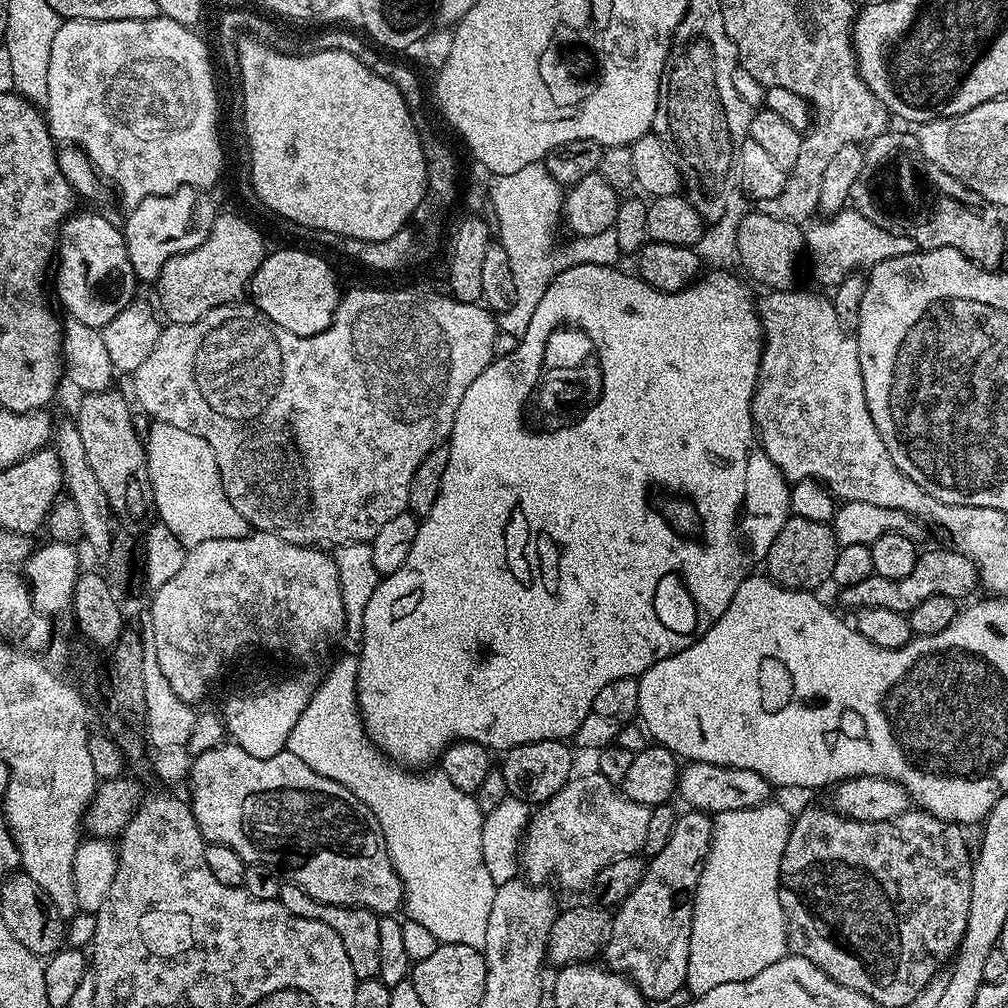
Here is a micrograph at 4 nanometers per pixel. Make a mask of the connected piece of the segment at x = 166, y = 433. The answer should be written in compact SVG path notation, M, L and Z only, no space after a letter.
M169 424L151 425L148 436L146 432L146 451L148 453L148 482L150 500L157 512L159 523L164 524L178 538L185 549L198 546L202 542L210 542L214 538L238 538L247 536L250 526L234 506L230 506L230 498L226 498L226 490L222 486L222 478L218 474L218 462L214 462L214 450L197 432L178 430L178 426Z

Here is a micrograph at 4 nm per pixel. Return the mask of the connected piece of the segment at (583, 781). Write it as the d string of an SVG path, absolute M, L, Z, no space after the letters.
M589 770L585 776L573 775L567 780L549 800L544 801L531 813L528 830L520 845L519 867L522 869L523 879L530 884L547 885L548 880L557 880L564 888L576 892L587 884L596 884L604 869L623 856L639 853L644 847L646 825L650 823L652 808L646 804L639 804L624 795L617 785L611 784L602 773Z

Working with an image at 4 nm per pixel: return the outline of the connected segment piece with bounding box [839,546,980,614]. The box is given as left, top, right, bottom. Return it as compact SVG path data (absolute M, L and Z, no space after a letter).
M951 546L932 548L929 552L921 551L914 562L914 570L906 574L906 578L891 580L873 574L866 582L858 582L858 586L850 586L839 593L840 600L851 610L861 608L888 608L892 612L910 613L914 606L926 602L926 598L948 596L960 602L972 591L977 591L980 575L976 573L976 563L970 556L956 551Z

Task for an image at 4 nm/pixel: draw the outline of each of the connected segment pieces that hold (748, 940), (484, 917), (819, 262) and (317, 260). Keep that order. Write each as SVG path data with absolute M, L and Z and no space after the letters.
M765 802L746 810L728 810L712 816L710 854L704 863L702 878L698 878L696 897L692 903L692 933L687 991L693 997L714 990L726 982L742 982L754 978L766 966L774 966L789 955L788 931L784 907L780 901L780 856L785 853L793 815L780 804Z
M355 655L344 656L341 660L333 662L332 673L321 684L317 683L315 685L306 710L302 710L302 718L298 718L298 722L294 722L294 730L290 730L287 751L292 752L294 758L302 758L302 762L306 762L306 766L310 766L310 770L314 770L314 774L322 774L322 778L330 778L334 782L338 782L338 786L350 790L350 794L354 794L354 798L361 800L374 814L374 818L378 818L378 826L382 830L382 838L386 842L386 850L390 854L390 862L394 866L398 878L404 883L403 907L406 912L408 908L407 915L414 922L422 922L422 926L426 926L426 930L430 930L430 934L434 934L436 941L441 944L461 944L462 946L474 946L475 948L483 949L486 942L486 922L490 918L490 905L494 902L494 894L498 887L490 878L490 870L486 870L486 862L482 862L482 826L484 825L486 814L478 806L475 795L458 790L458 786L454 786L454 782L450 782L450 778L446 778L444 772L439 770L433 770L433 772L428 772L432 770L409 770L407 767L389 760L372 743L372 739L370 739L368 732L364 729L364 721L360 718L360 707L356 701L357 678L358 659Z
M845 206L840 212L820 219L806 232L806 256L812 259L812 276L820 284L841 284L850 272L867 269L886 258L898 258L917 251L915 242L908 236L899 236L890 230L882 230L882 226L874 226L870 218L852 206Z
M300 248L269 251L250 285L251 303L262 310L270 322L278 322L282 330L290 330L290 334L299 336L313 336L332 325L341 295L342 288L336 285L331 266L322 257Z

